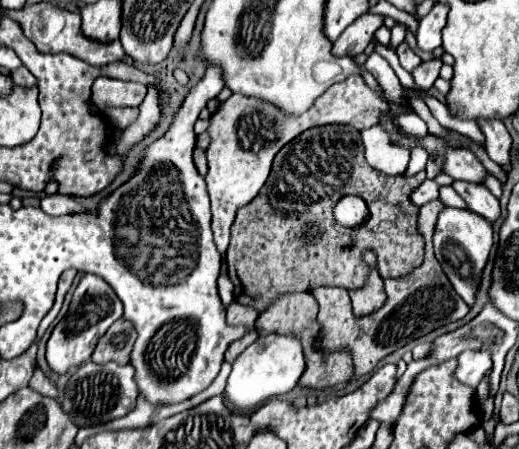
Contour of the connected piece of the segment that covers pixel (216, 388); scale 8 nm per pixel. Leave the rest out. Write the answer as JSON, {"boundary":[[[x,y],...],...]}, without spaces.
{"boundary":[[[226,361],[222,363],[221,370],[215,380],[213,380],[213,384],[207,388],[207,390],[203,390],[201,394],[197,394],[197,396],[193,396],[191,400],[209,400],[209,398],[213,398],[213,396],[217,396],[217,394],[223,394],[223,390],[225,390],[225,384],[227,382],[228,376],[231,372],[232,365]]]}

